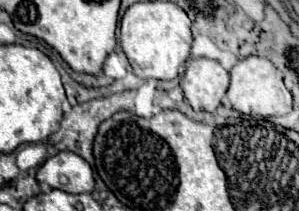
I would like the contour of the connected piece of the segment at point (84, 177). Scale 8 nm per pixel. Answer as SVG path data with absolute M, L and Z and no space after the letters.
M60 151L58 155L48 157L38 167L36 181L66 193L90 193L94 189L90 165L80 155L70 151Z

